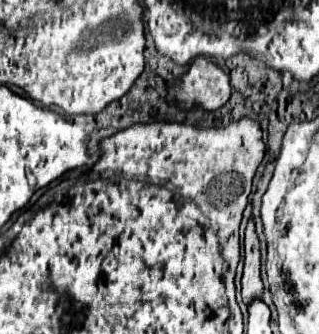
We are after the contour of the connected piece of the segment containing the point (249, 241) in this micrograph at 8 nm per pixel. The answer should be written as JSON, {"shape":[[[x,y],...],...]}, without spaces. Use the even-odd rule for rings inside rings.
{"shape":[[[250,219],[244,235],[244,273],[242,273],[242,301],[250,305],[250,301],[262,295],[262,279],[260,279],[260,245],[254,231],[254,221]]]}

